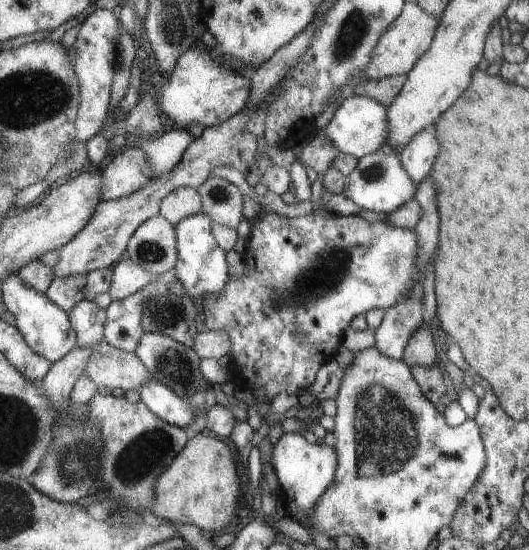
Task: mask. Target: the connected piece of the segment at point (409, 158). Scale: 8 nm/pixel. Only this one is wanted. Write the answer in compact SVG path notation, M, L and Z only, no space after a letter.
M434 125L416 132L407 145L399 151L401 162L416 186L427 176L439 152L439 141L434 135Z

